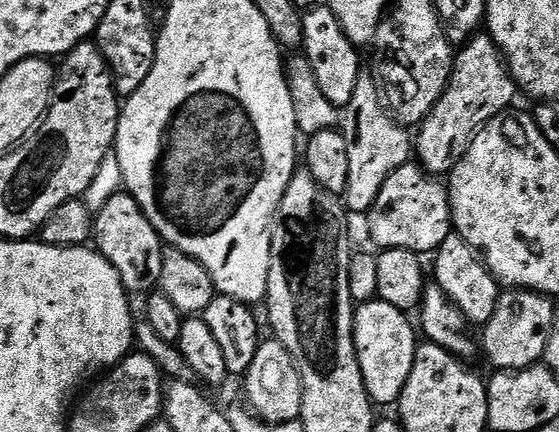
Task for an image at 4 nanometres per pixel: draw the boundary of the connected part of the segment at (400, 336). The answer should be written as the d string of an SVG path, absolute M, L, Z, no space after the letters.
M371 300L356 309L353 318L353 346L357 351L359 370L365 383L365 392L374 405L396 405L401 391L407 386L411 366L417 357L419 336L409 325L410 317L382 300Z

